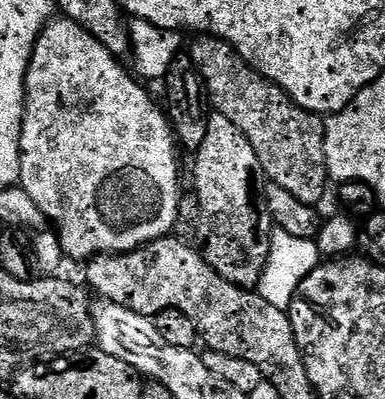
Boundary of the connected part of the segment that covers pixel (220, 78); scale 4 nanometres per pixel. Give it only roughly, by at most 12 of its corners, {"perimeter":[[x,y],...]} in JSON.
{"perimeter":[[198,34],[209,107],[252,142],[263,177],[300,202],[326,196],[326,126]]}

